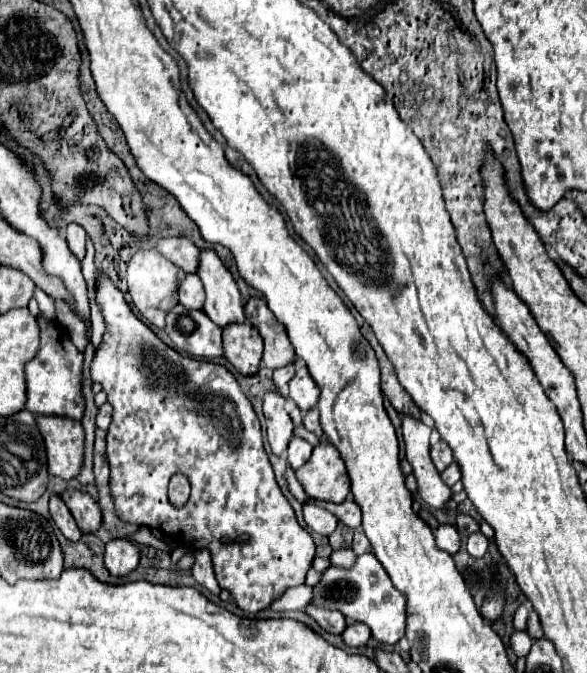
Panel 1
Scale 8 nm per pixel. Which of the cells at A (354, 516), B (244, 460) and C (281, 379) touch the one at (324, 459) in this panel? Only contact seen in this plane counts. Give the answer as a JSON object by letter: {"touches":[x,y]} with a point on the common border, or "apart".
{"A":{"touches":[328,501]},"B":"apart","C":"apart"}

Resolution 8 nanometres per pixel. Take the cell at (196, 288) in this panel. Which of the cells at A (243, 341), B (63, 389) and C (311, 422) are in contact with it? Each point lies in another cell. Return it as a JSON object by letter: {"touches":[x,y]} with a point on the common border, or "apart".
{"A":"apart","B":"apart","C":"apart"}

